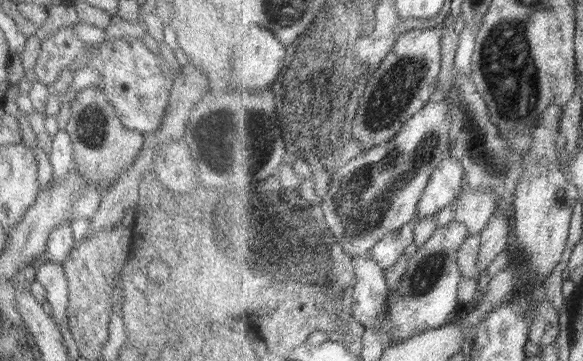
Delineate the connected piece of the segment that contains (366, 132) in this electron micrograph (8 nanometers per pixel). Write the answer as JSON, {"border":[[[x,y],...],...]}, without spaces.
{"border":[[[442,26],[413,29],[397,39],[393,51],[385,58],[361,98],[359,114],[355,118],[353,134],[369,150],[398,136],[407,122],[430,103],[438,89],[439,74],[443,66]]]}

